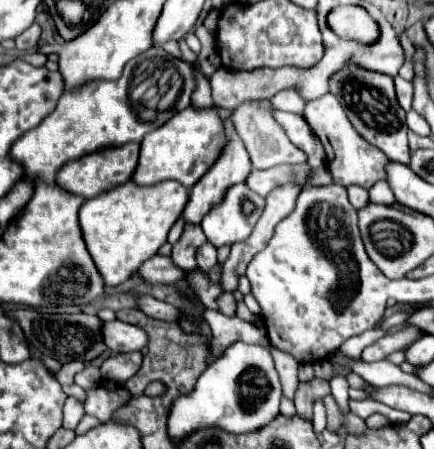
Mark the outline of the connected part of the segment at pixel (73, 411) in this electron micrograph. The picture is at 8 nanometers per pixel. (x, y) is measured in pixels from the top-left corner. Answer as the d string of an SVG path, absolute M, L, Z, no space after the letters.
M68 398L64 404L64 420L62 426L64 428L76 428L76 424L80 422L80 418L84 416L84 408L76 398Z

